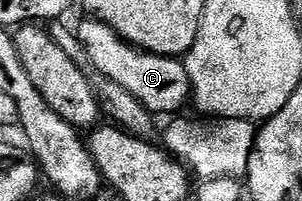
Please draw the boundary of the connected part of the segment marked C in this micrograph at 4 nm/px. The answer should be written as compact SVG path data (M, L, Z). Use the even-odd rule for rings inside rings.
M86 18L76 33L95 70L108 76L108 80L120 84L121 88L130 92L151 114L155 116L174 116L185 102L192 98L188 72L185 61L169 58L163 54L150 54L140 50L130 42L125 42L112 27L104 25L95 18Z

